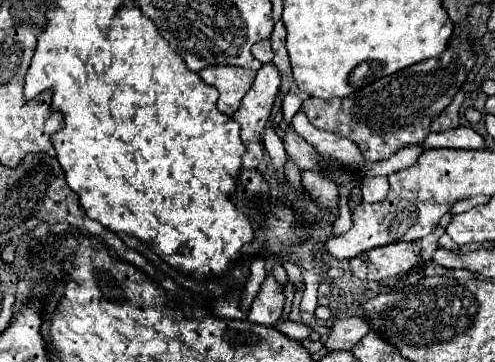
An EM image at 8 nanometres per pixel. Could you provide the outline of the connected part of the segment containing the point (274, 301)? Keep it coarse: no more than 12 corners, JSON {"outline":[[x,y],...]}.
{"outline":[[266,277],[248,321],[272,327],[280,319],[284,291]]}

